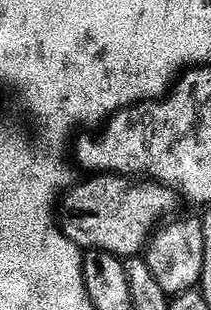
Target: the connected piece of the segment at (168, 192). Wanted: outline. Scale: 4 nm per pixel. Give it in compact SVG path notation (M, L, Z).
M98 174L90 176L87 182L71 185L60 202L60 225L62 231L83 251L103 250L115 254L123 260L141 255L145 251L152 235L159 229L167 216L179 213L180 195L177 190L153 180L135 180L120 174Z

